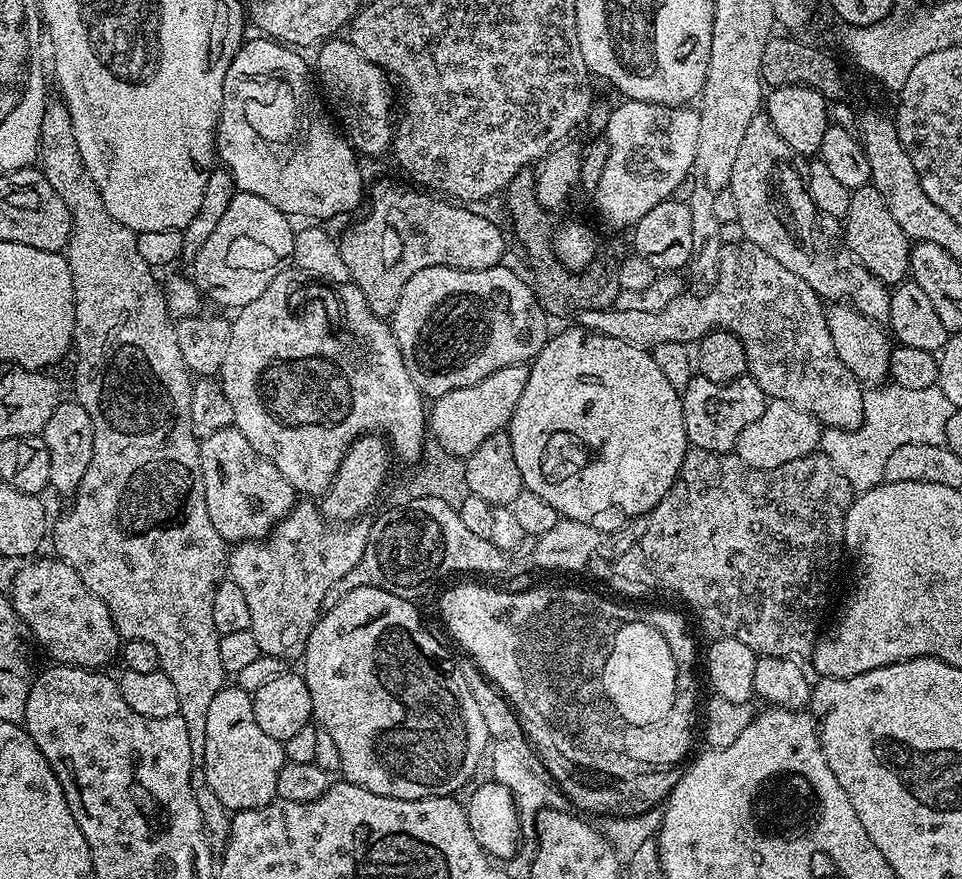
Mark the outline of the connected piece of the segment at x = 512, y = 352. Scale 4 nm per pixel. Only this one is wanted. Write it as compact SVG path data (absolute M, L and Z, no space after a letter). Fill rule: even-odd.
M434 266L418 270L418 274L406 282L402 298L398 298L398 306L391 314L390 323L394 338L404 355L406 370L410 370L414 386L418 386L425 397L435 398L462 386L474 386L474 382L490 378L490 374L494 374L494 370L502 370L502 366L528 364L542 350L550 335L549 317L536 301L531 283L504 267L467 272L461 268Z

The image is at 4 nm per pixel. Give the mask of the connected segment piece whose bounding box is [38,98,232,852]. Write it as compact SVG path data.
M45 99L42 122L38 125L38 167L44 173L45 178L58 190L58 198L66 202L66 206L72 215L72 233L68 239L66 255L70 266L70 278L74 290L74 352L76 356L76 393L75 399L90 414L94 426L94 450L90 458L90 466L86 466L86 474L82 474L82 482L74 495L71 497L72 508L68 508L60 516L60 521L55 521L50 532L50 544L56 547L55 555L64 560L82 578L82 582L90 592L110 610L114 618L114 626L120 631L124 640L141 640L142 642L154 642L160 659L160 671L174 682L174 690L178 694L178 715L182 722L186 722L186 734L190 734L190 782L191 792L195 802L198 803L199 813L202 814L205 843L214 852L223 851L229 838L229 826L231 813L225 804L219 801L218 796L210 789L206 782L206 714L210 710L210 702L214 702L214 694L218 694L220 688L225 687L226 674L222 670L222 657L218 655L218 642L221 634L214 626L214 590L218 590L220 583L225 580L228 570L228 553L226 542L214 530L214 522L210 522L210 514L206 510L206 490L202 486L202 466L200 465L200 441L197 440L194 430L190 426L190 398L192 397L193 377L190 375L186 362L182 358L182 349L178 346L178 334L171 316L168 315L166 298L161 281L156 281L157 273L142 258L138 251L137 233L132 232L110 210L106 210L106 202L102 202L102 194L98 194L98 186L94 186L94 178L90 178L90 170L82 162L82 154L78 150L78 138L74 138L74 122L70 118L70 110L64 104L63 99Z

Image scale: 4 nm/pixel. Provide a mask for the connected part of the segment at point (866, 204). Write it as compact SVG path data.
M869 186L851 189L849 209L842 219L842 231L848 249L860 259L866 270L870 270L870 274L874 274L874 278L889 286L895 286L909 275L908 263L912 244L902 226L898 226L894 214L890 214L886 198L882 198L876 188Z

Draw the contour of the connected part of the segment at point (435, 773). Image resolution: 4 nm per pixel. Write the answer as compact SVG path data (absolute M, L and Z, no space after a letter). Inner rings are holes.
M355 588L350 590L340 601L331 605L321 615L319 622L310 630L310 638L306 642L306 650L302 657L302 675L306 686L310 690L310 702L315 723L338 745L338 758L340 759L339 775L347 783L362 786L362 790L370 790L370 794L382 794L386 798L399 800L421 800L431 796L452 796L471 778L480 764L480 759L485 759L490 748L490 737L486 730L486 722L482 713L478 711L478 702L468 689L468 683L463 671L456 672L456 664L452 661L450 653L444 649L444 644L424 625L420 612L411 604L411 599L404 596L395 596L386 590L377 588Z

